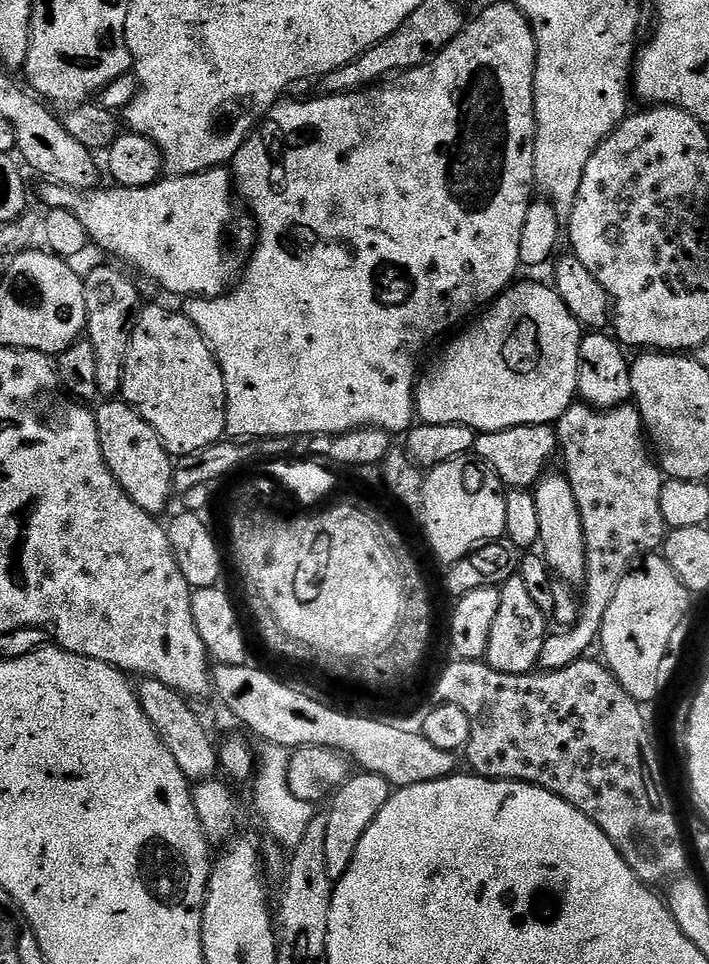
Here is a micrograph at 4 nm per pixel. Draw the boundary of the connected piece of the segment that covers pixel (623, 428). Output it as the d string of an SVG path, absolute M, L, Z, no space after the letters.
M583 402L573 403L571 408L562 414L555 425L559 447L564 452L564 468L570 486L574 490L574 498L578 502L578 514L582 514L582 530L586 542L586 574L579 597L580 617L574 627L557 631L544 638L539 667L546 672L562 670L574 662L585 659L588 652L600 639L602 622L606 618L606 610L610 610L610 602L614 602L614 590L622 582L624 575L637 562L651 556L663 545L666 525L662 518L662 486L665 475L659 463L654 459L649 445L646 443L644 419L635 406L621 406L601 410L589 408Z

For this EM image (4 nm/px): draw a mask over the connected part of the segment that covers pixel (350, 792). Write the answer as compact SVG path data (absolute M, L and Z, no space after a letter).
M363 770L349 775L341 788L336 789L326 809L328 825L326 826L326 874L330 874L333 882L340 880L346 870L350 870L350 862L354 858L354 850L358 850L358 842L362 842L362 834L370 830L374 818L386 806L392 797L394 788L386 778L373 772Z

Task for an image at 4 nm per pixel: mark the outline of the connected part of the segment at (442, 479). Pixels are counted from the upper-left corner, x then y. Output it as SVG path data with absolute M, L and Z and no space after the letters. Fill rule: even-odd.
M475 459L451 460L425 475L419 515L424 516L424 536L433 554L441 560L441 565L453 564L481 544L491 544L504 536L506 485L495 472Z

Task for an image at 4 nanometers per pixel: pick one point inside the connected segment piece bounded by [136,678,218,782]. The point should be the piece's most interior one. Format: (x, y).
(175, 722)

